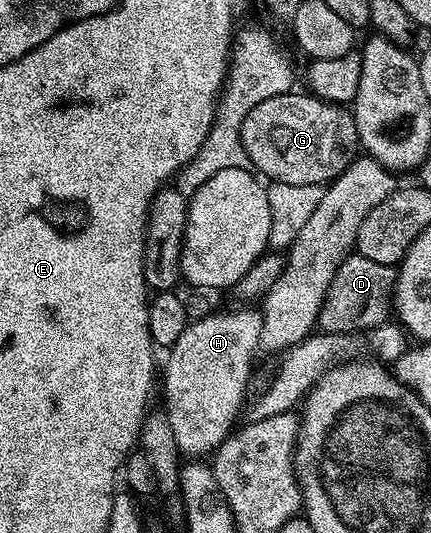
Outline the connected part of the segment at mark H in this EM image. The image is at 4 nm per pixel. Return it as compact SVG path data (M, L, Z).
M236 308L240 309L228 309L225 313L212 313L209 317L202 318L201 321L193 320L184 328L182 335L178 335L178 339L167 350L168 362L166 362L165 365L163 362L162 365L162 393L164 389L164 406L162 406L162 409L170 423L170 431L174 431L174 443L178 443L181 454L188 459L204 459L215 451L233 432L234 426L237 424L237 422L235 423L236 416L239 415L240 408L244 405L244 392L248 389L248 376L252 373L252 360L255 359L256 353L258 354L258 350L260 349L260 336L262 335L262 323L264 319L259 308Z

